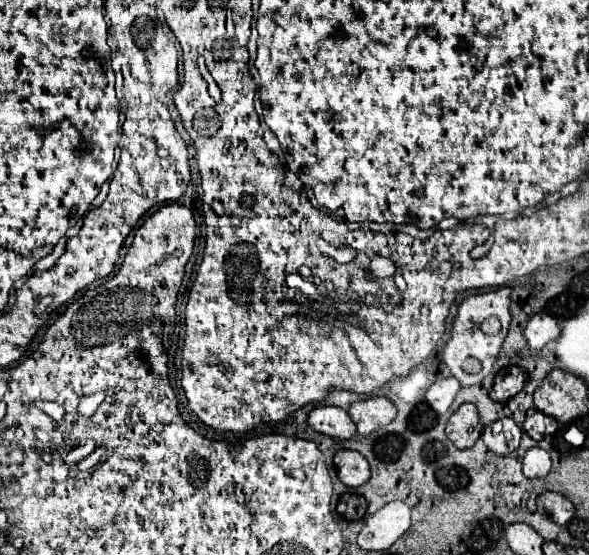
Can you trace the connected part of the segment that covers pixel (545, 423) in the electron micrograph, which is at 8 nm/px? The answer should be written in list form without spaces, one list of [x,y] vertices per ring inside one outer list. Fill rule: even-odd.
[[[528,410],[526,420],[524,420],[524,432],[532,438],[532,440],[542,440],[546,434],[554,434],[556,430],[556,420],[536,412],[536,410]]]

